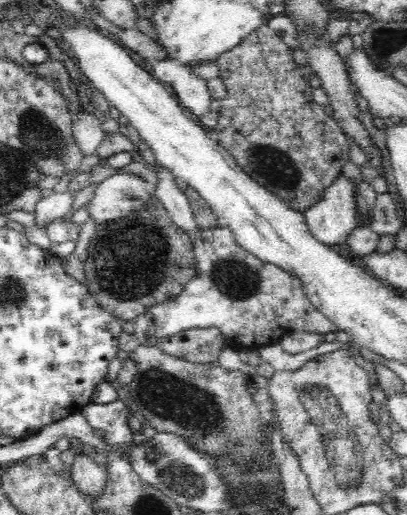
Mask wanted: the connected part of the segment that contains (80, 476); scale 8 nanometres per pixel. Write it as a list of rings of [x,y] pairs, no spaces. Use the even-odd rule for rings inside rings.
[[[81,452],[76,454],[70,473],[78,490],[83,494],[97,495],[105,482],[104,467]]]

